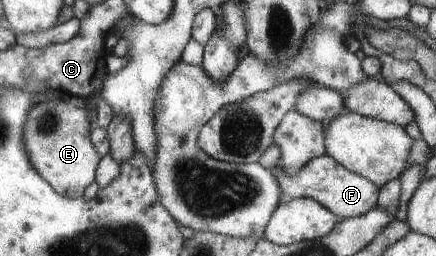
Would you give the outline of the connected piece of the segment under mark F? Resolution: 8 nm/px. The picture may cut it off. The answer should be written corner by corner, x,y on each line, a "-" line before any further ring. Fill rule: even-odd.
327,154
308,161
294,176
288,176
280,165
271,171
276,175
282,187
282,198
292,200
293,198
306,197
318,200
319,203
324,204
335,215
338,215
341,221
367,214
378,205
378,195
381,193
381,188
371,183
370,179
349,171
338,160

